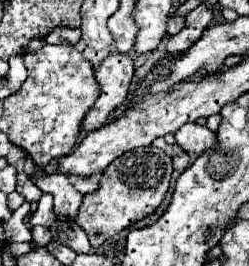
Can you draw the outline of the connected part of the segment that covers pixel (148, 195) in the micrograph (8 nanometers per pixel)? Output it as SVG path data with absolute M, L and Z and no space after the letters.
M144 146L122 154L108 166L108 170L104 170L98 188L92 194L82 196L76 224L86 230L90 244L98 248L102 242L116 238L124 228L128 228L136 220L142 220L160 206L168 192L172 172L172 158L166 156L160 148Z

